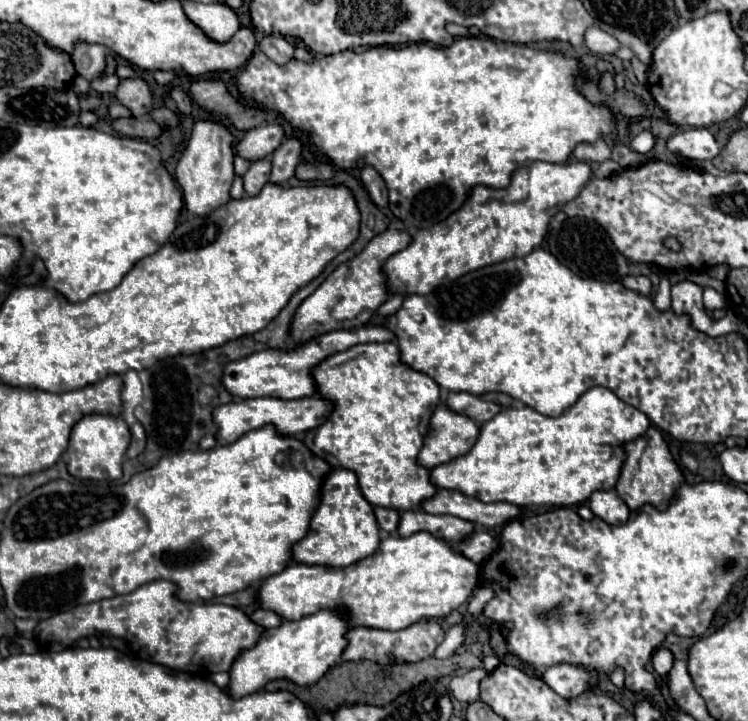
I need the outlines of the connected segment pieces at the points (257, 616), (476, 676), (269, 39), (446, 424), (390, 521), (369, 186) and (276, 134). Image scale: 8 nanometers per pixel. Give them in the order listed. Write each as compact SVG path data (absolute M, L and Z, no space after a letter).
M262 608L254 610L254 612L250 614L250 620L256 622L258 626L262 626L262 628L276 628L276 626L282 622L282 618L280 618L278 614L274 614L274 612L270 612L270 610L262 610Z
M474 668L474 670L468 670L466 674L458 674L458 676L452 676L450 680L450 690L452 690L452 696L462 702L462 704L472 704L478 700L478 684L480 680L486 676L488 672L484 668Z
M264 36L260 40L260 50L278 64L284 64L294 58L294 48L282 36Z
M440 404L430 418L424 446L418 454L418 464L424 468L434 468L438 464L450 462L466 454L466 450L474 446L476 438L476 422L470 422L470 418L462 418L462 414L450 414L450 410Z
M376 506L376 508L374 508L374 514L376 514L378 526L380 526L382 530L386 530L388 534L394 534L394 532L396 532L396 528L398 528L398 520L400 520L400 514L398 514L396 510Z
M366 166L366 168L360 172L360 180L362 180L364 188L368 190L372 202L374 202L378 208L386 208L386 206L388 206L388 190L386 190L386 184L382 182L380 174L378 174L374 168Z
M262 124L248 130L244 138L236 144L236 154L248 162L268 158L282 142L284 130L280 124Z

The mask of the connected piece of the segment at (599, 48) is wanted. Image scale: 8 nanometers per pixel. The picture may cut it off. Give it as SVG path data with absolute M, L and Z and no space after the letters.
M590 26L590 28L586 30L586 34L584 34L584 44L586 44L586 48L588 48L592 54L596 54L596 56L612 54L612 52L620 46L620 42L618 42L614 36L606 34L604 30L598 30L598 26Z

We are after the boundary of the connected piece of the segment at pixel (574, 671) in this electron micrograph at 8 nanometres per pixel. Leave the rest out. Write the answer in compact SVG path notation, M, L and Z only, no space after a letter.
M558 664L550 666L544 674L542 680L556 692L562 694L564 698L576 698L582 694L582 690L588 690L596 682L598 674L574 666L574 664Z

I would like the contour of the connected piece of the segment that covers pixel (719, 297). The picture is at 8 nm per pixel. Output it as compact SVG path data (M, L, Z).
M710 287L704 289L703 304L705 309L710 311L728 307L725 295Z

